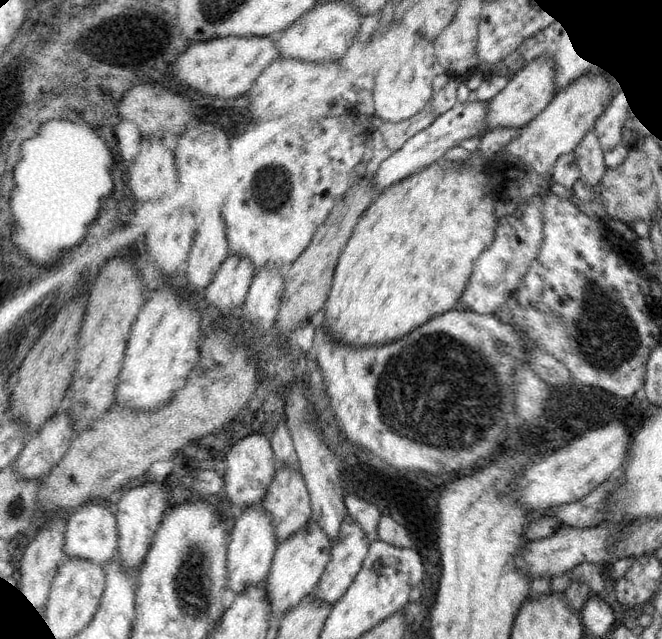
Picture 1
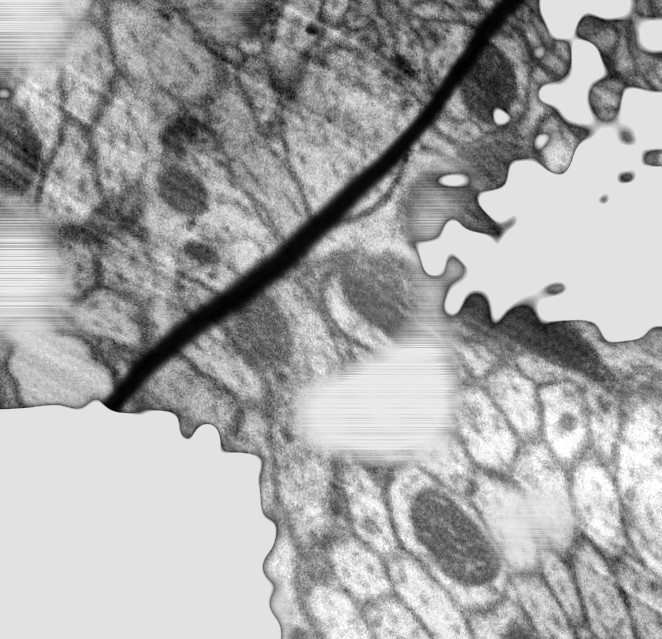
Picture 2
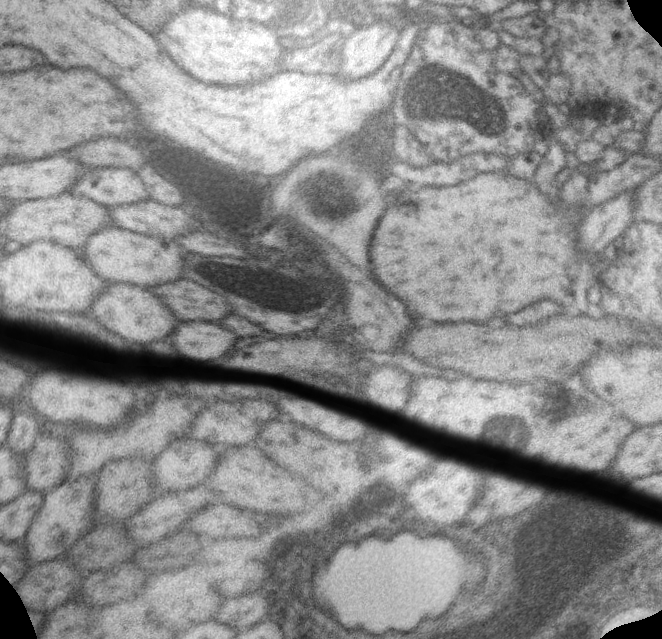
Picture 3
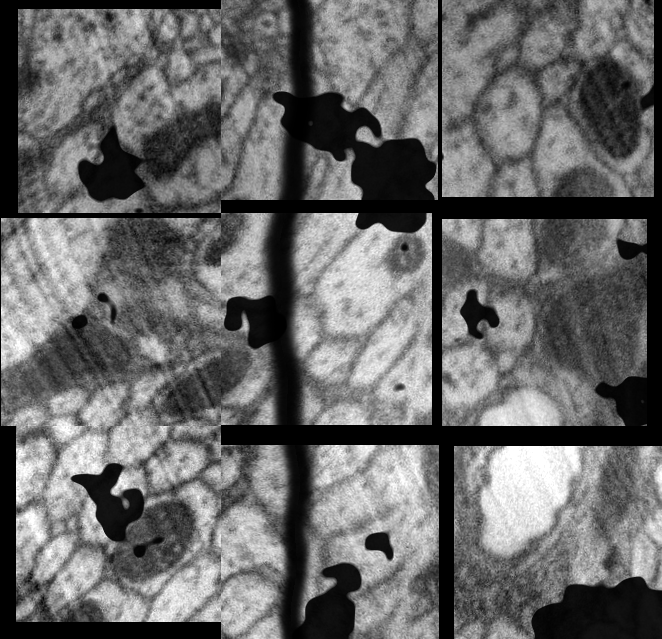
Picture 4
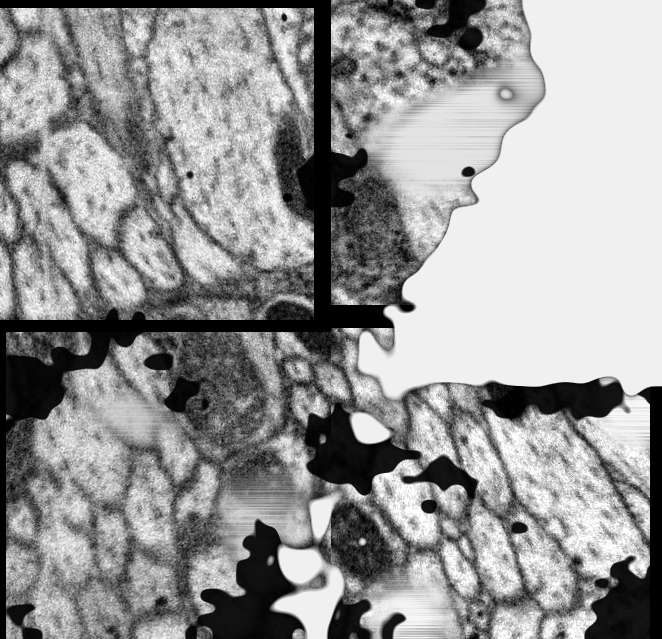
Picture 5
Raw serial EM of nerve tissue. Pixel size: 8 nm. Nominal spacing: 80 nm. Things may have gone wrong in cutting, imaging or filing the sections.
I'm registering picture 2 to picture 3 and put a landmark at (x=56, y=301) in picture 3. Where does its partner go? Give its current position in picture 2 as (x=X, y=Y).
(x=488, y=508)

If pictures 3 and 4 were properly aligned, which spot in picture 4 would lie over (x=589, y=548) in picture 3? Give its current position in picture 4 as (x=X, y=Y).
(x=603, y=328)

